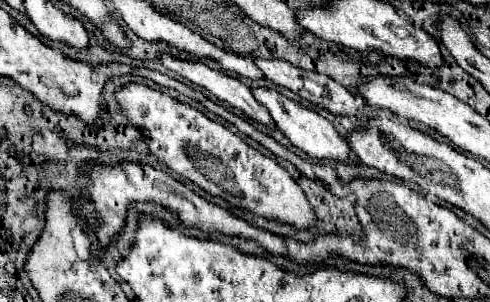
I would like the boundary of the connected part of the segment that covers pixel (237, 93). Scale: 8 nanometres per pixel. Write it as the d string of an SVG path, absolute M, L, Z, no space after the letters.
M169 54L163 56L163 66L173 70L175 74L187 78L189 82L205 88L211 92L219 102L225 102L237 110L241 110L251 120L257 120L259 124L277 130L271 114L263 104L259 104L253 96L253 92L239 80L227 76L225 72L217 72L201 62L187 62L187 60L175 60Z

